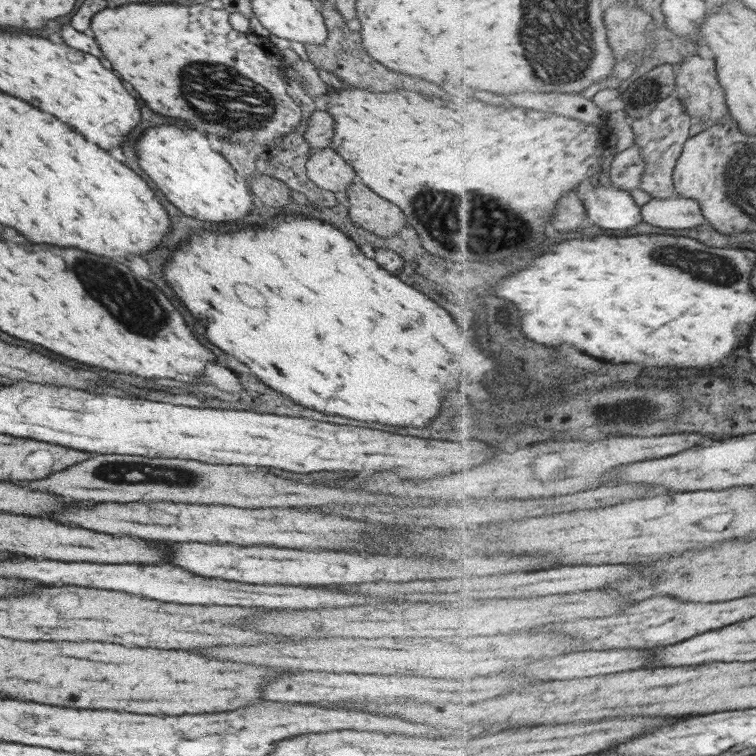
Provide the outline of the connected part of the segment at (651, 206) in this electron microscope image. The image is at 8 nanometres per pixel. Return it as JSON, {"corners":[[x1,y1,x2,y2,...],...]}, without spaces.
{"corners":[[652,198,643,206,644,221,654,227,690,230,706,224,700,202,693,198]]}

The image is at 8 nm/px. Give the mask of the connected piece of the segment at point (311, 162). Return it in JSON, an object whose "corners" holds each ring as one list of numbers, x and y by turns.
{"corners":[[332,147,314,151,308,157,306,170,309,179,325,191,345,192,356,178,356,171]]}

